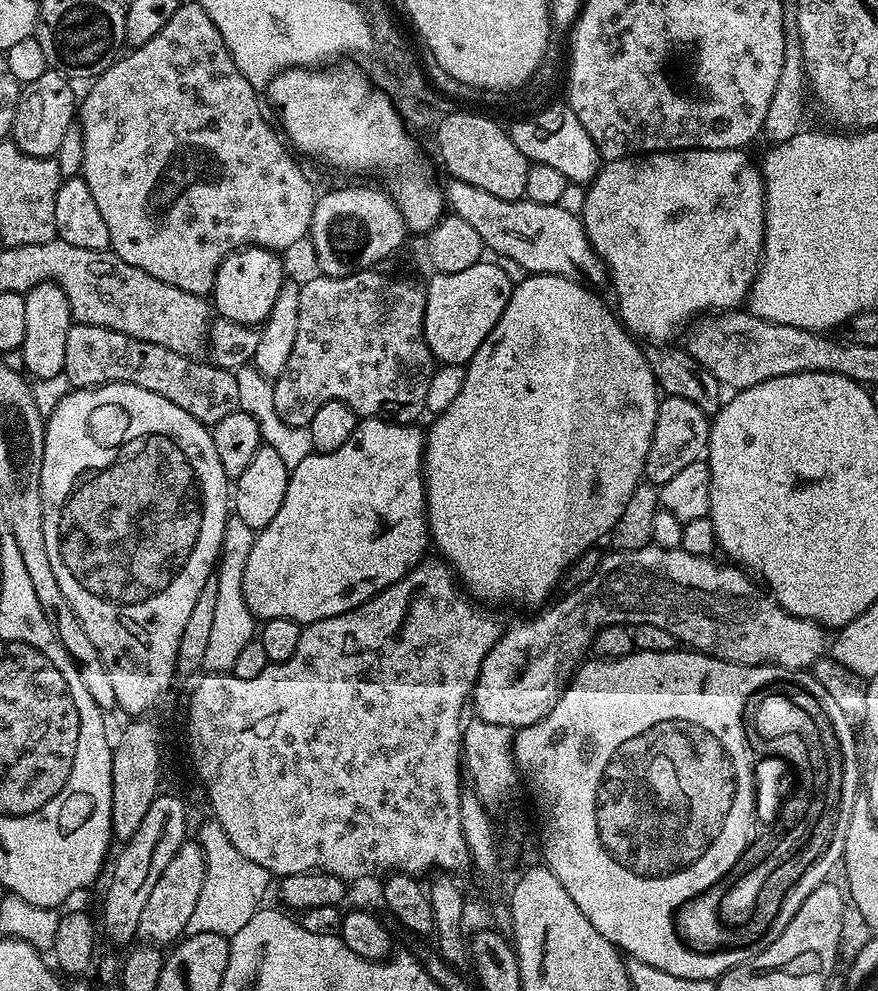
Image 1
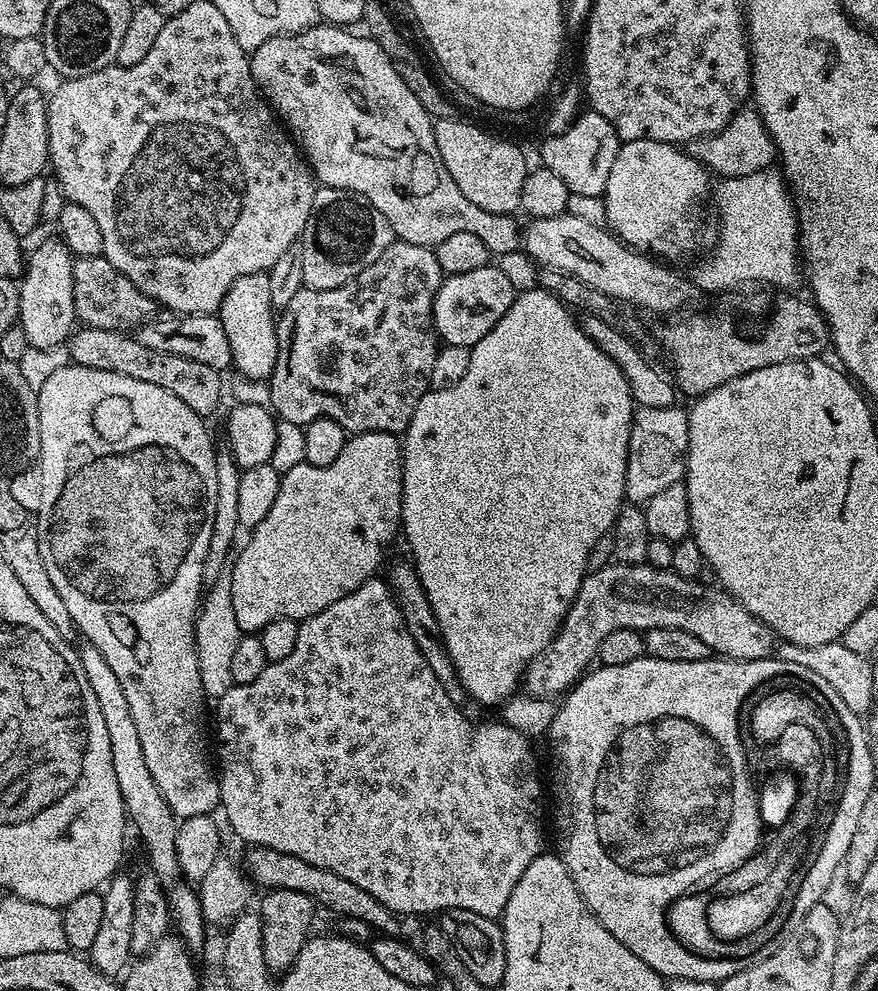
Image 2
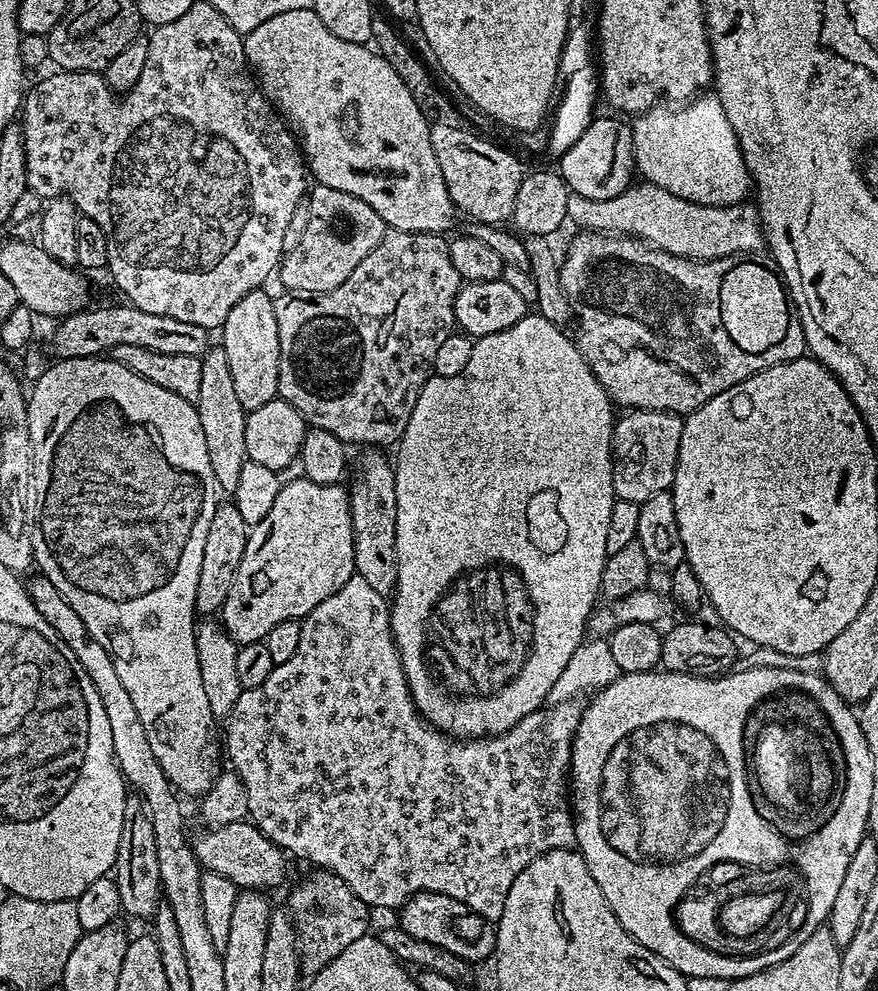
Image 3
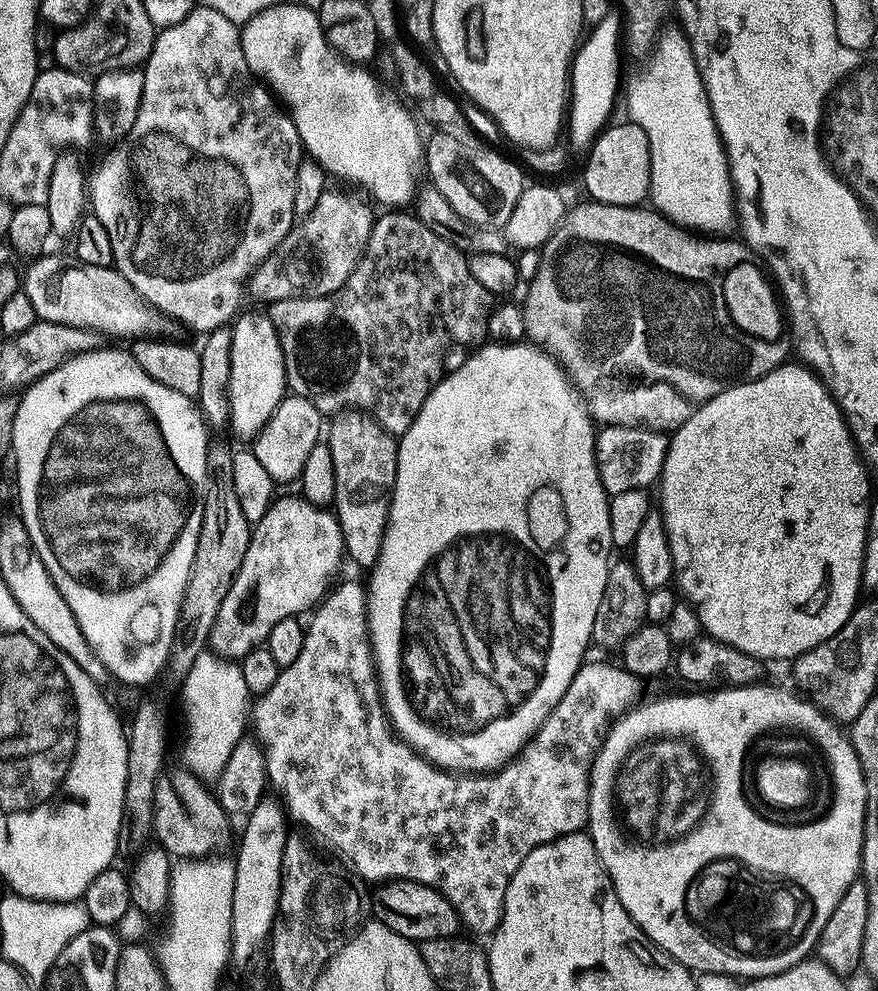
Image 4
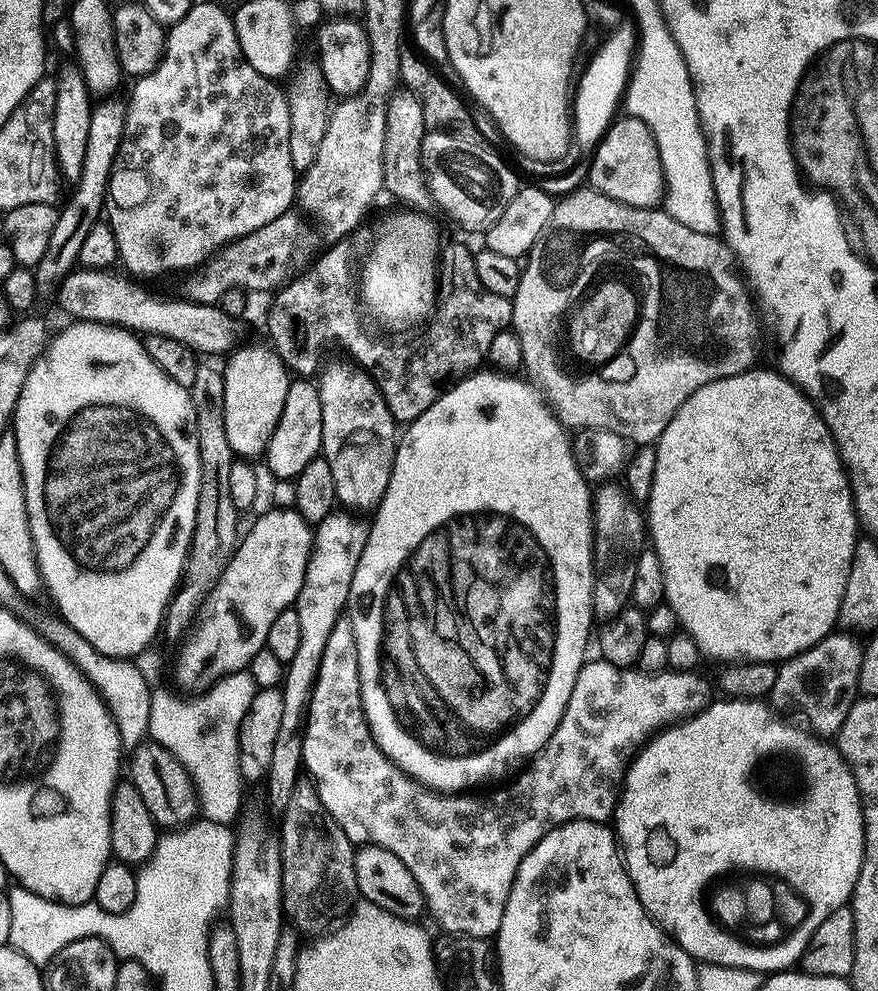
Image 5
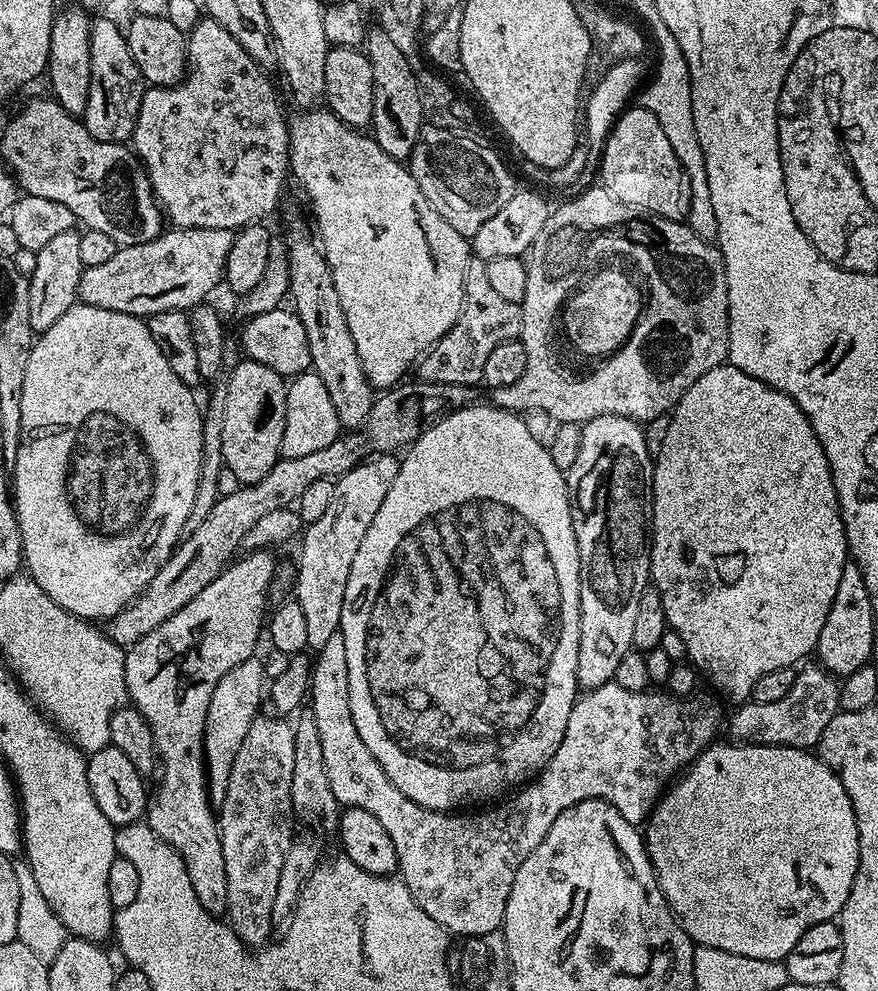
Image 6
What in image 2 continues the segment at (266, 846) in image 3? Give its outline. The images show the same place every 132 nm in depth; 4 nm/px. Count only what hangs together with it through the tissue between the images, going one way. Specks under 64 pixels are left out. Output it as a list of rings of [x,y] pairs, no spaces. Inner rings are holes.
[[[249,847],[248,864],[246,872],[253,885],[261,889],[271,890],[298,890],[298,894],[306,894],[315,900],[321,909],[329,908],[336,918],[358,918],[358,922],[366,922],[366,926],[372,928],[373,933],[386,936],[399,937],[401,917],[391,912],[374,894],[366,894],[362,886],[354,886],[347,878],[342,878],[342,874],[334,874],[322,870],[318,866],[310,866],[310,862],[302,862],[302,858],[294,858],[292,854],[282,854],[278,850],[269,848]]]

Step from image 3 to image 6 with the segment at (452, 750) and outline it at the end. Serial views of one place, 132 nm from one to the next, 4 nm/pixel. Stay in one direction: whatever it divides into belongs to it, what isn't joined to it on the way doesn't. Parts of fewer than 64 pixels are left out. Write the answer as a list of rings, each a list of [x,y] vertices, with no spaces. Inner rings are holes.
[[[339,634],[334,638],[330,638],[330,642],[326,642],[326,646],[322,646],[315,653],[311,670],[310,703],[312,702],[312,705],[310,705],[310,711],[314,722],[318,722],[318,735],[322,738],[322,755],[326,761],[326,778],[330,778],[330,790],[334,790],[334,798],[337,805],[344,808],[365,808],[370,810],[370,814],[374,814],[374,818],[378,818],[378,822],[382,822],[382,827],[386,829],[386,834],[390,834],[390,842],[394,842],[394,850],[398,854],[398,872],[404,881],[404,885],[408,887],[410,894],[418,902],[418,906],[422,906],[422,910],[426,910],[426,914],[430,914],[430,918],[434,918],[434,922],[441,924],[445,932],[453,937],[460,936],[459,938],[481,936],[482,934],[501,931],[504,915],[506,914],[506,902],[510,898],[510,890],[514,886],[514,874],[518,874],[518,866],[522,866],[522,862],[526,862],[526,858],[530,858],[530,854],[534,854],[534,850],[538,850],[538,842],[542,842],[542,838],[546,838],[550,826],[554,826],[554,822],[558,819],[558,814],[562,814],[562,810],[570,810],[570,806],[574,806],[583,800],[605,800],[610,802],[610,806],[614,806],[614,810],[618,810],[618,814],[622,814],[622,818],[626,818],[626,822],[637,826],[643,825],[648,817],[652,815],[656,803],[660,801],[660,797],[664,795],[669,785],[687,769],[688,765],[695,762],[713,744],[717,739],[716,731],[719,728],[721,731],[722,728],[722,716],[720,720],[719,706],[714,701],[700,696],[701,694],[693,694],[681,698],[671,695],[664,690],[645,690],[642,692],[626,690],[625,687],[618,686],[615,683],[589,688],[583,694],[577,695],[574,706],[570,710],[570,722],[566,722],[566,734],[562,738],[562,746],[558,746],[558,750],[554,750],[554,758],[550,758],[548,765],[535,778],[529,780],[519,790],[513,791],[510,798],[508,798],[512,800],[505,799],[503,802],[500,802],[505,802],[505,804],[497,803],[495,806],[492,806],[497,806],[497,808],[489,807],[487,810],[484,810],[489,810],[489,812],[484,812],[481,816],[457,814],[455,811],[435,812],[426,806],[418,806],[418,802],[410,802],[410,798],[406,798],[406,794],[402,794],[402,790],[398,790],[398,786],[394,786],[394,782],[390,782],[390,778],[386,778],[386,774],[382,770],[382,766],[378,766],[374,754],[370,754],[370,750],[366,750],[366,742],[362,742],[362,737],[358,735],[358,726],[354,726],[354,718],[350,714],[350,686],[348,685],[348,671],[346,670],[346,642]]]

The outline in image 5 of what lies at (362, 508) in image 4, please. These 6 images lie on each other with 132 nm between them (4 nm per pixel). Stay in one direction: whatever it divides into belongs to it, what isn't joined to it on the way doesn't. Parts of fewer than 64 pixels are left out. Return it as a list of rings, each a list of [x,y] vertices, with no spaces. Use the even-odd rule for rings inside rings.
[[[345,359],[332,360],[318,372],[322,402],[322,458],[330,462],[337,501],[352,510],[372,510],[386,494],[390,482],[398,443],[398,421],[390,414],[390,406],[368,370],[351,359]]]

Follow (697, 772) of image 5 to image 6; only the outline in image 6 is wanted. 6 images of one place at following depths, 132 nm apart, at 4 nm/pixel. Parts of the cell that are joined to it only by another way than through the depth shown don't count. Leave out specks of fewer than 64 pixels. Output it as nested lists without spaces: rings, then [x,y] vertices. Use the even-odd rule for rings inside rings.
[[[713,742],[695,762],[688,765],[683,775],[660,797],[660,801],[656,803],[652,815],[646,821],[646,831],[643,833],[644,843],[648,850],[648,856],[652,860],[652,865],[656,871],[656,881],[660,883],[662,894],[666,898],[666,902],[671,906],[672,913],[675,914],[676,919],[679,920],[681,926],[684,928],[684,933],[692,939],[693,945],[702,948],[713,948],[714,950],[726,950],[726,954],[742,954],[742,958],[762,958],[763,960],[783,961],[790,954],[790,950],[794,950],[794,946],[798,946],[798,938],[802,938],[802,934],[806,934],[806,930],[810,930],[810,926],[818,926],[827,920],[835,921],[839,917],[842,906],[850,894],[852,883],[856,877],[856,871],[860,865],[858,862],[858,826],[854,818],[854,806],[850,802],[850,798],[846,794],[842,782],[832,773],[830,766],[822,763],[819,755],[813,754],[811,751],[802,748],[787,748],[781,744],[750,744],[747,742],[720,743]]]

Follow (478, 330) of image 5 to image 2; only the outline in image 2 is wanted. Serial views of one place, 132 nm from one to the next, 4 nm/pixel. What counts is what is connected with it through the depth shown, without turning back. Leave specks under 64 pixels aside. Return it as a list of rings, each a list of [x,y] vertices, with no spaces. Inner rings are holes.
[[[393,239],[392,244],[382,250],[382,258],[366,266],[366,270],[350,282],[330,290],[301,288],[290,300],[290,306],[278,316],[278,358],[266,384],[272,399],[271,411],[283,423],[285,420],[297,426],[325,416],[338,422],[349,434],[407,432],[410,418],[414,418],[414,410],[418,410],[418,402],[433,383],[438,337],[432,311],[434,298],[445,278],[433,249]]]

